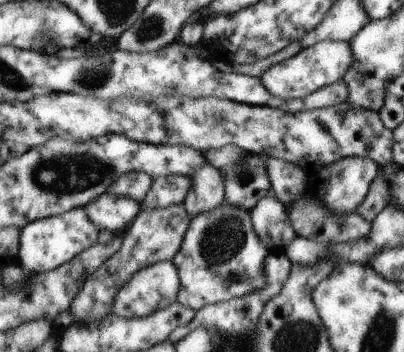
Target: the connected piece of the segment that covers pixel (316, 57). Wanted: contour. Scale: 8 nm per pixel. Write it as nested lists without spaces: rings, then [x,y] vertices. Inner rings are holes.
[[[333,40],[318,42],[310,48],[302,49],[296,56],[271,66],[261,76],[266,87],[277,97],[284,100],[303,99],[306,95],[311,95],[322,87],[343,81],[343,76],[347,74],[352,66],[351,44]]]

